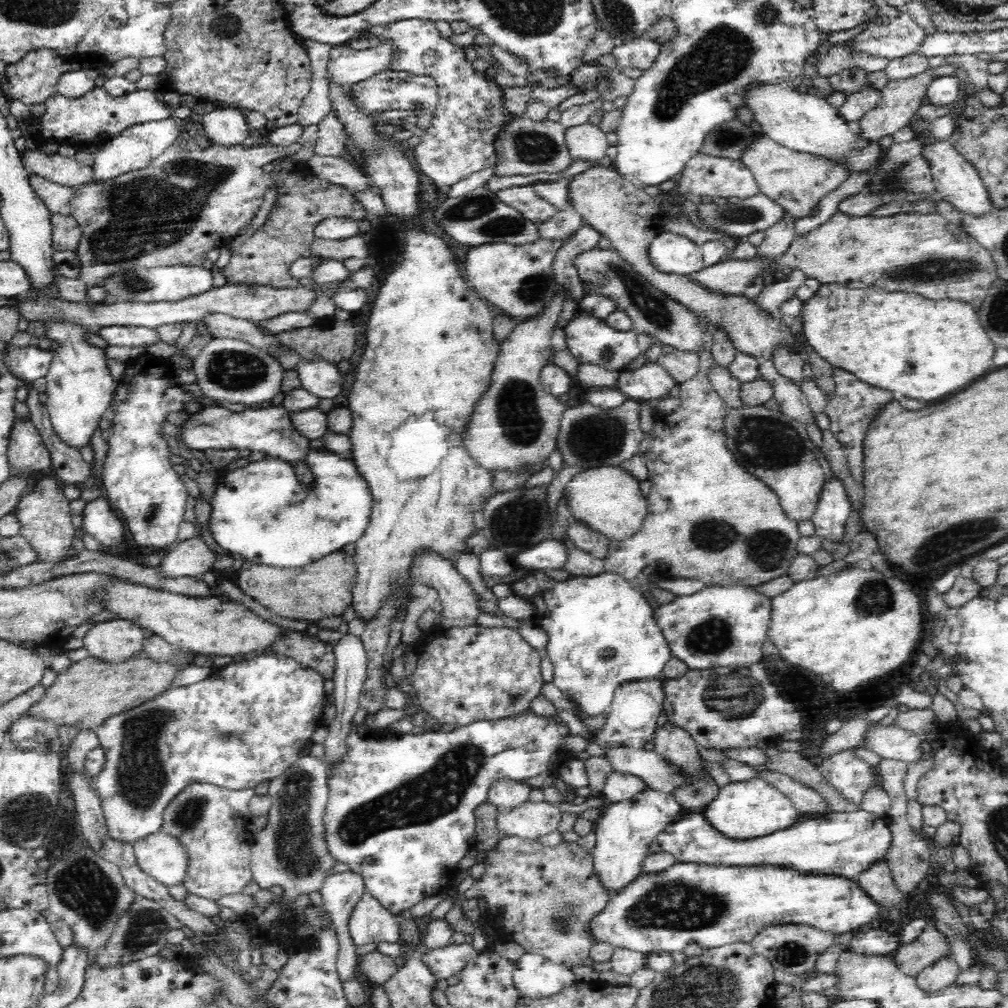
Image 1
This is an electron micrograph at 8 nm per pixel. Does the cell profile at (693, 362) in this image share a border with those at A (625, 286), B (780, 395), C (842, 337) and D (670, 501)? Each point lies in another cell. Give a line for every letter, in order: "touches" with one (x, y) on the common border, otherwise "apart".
A: touches (685, 349)
B: apart
C: apart
D: touches (695, 372)

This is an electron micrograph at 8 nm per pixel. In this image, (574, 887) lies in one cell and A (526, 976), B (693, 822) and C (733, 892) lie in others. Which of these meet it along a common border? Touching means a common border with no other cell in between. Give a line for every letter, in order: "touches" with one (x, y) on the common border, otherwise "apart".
A: touches (548, 959)
B: apart
C: touches (593, 917)

